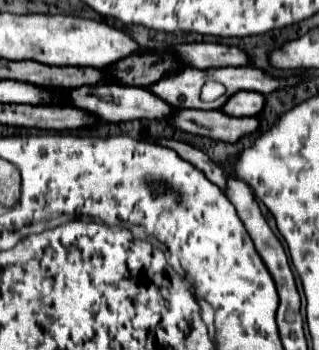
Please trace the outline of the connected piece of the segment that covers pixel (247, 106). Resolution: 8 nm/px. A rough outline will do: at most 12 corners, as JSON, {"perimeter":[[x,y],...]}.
{"perimeter":[[240,91],[222,111],[254,117],[266,105],[264,95]]}

